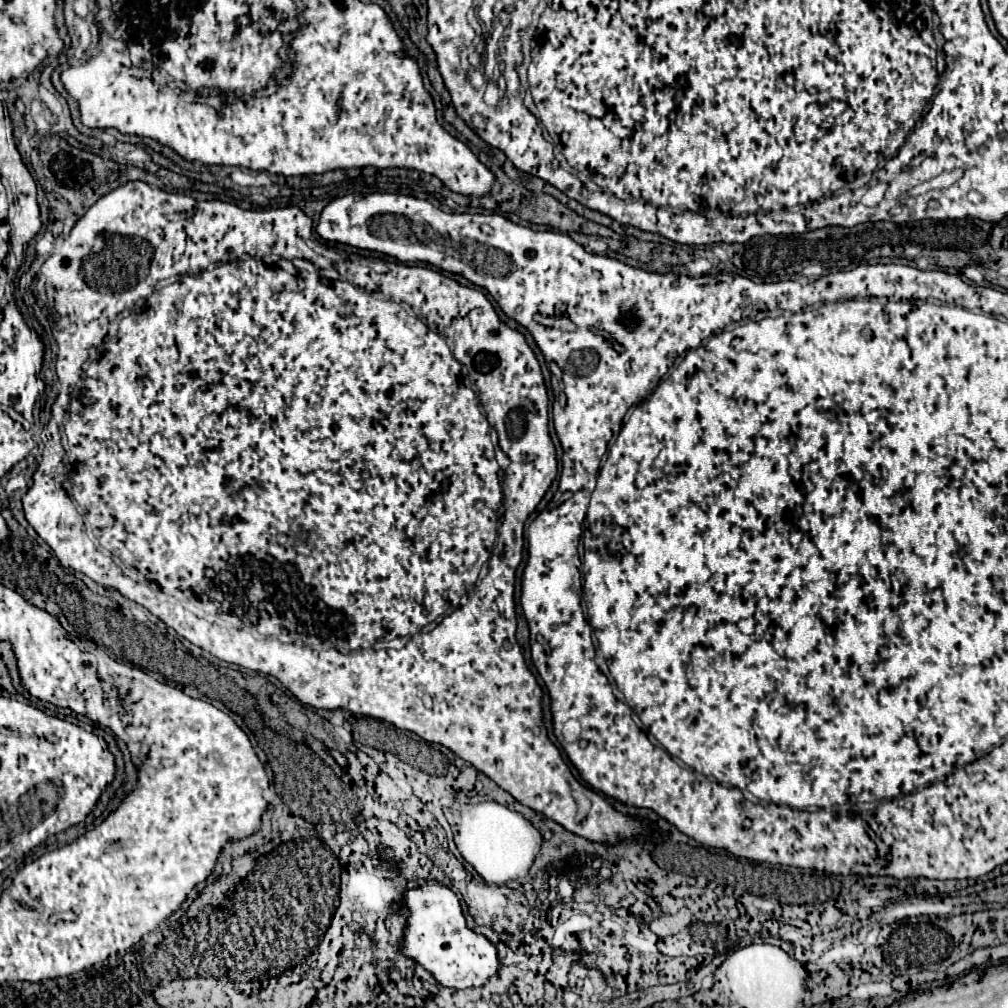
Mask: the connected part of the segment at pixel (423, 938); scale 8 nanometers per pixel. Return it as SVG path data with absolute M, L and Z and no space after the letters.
M429 881L423 887L405 891L405 907L403 913L407 915L409 927L407 935L403 939L403 953L417 963L421 963L441 985L453 987L453 989L467 989L467 987L481 987L491 975L497 973L499 961L497 961L497 949L487 941L483 935L475 935L471 929L465 927L465 915L461 913L461 905L457 895L443 887L441 883Z

